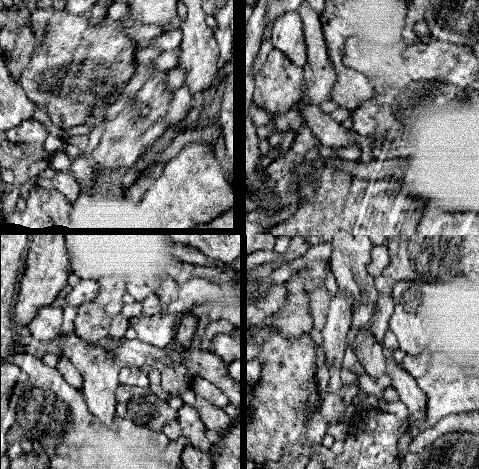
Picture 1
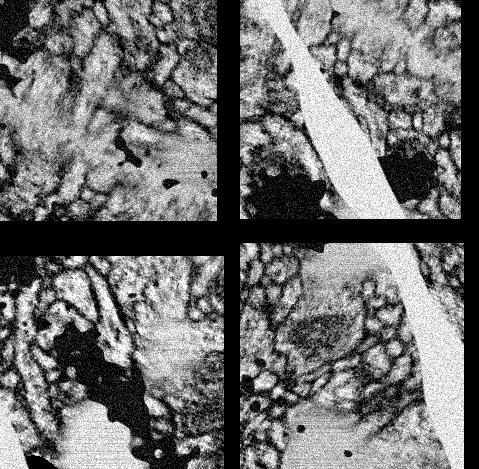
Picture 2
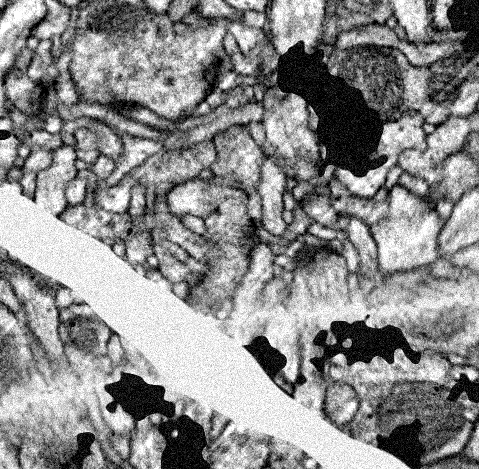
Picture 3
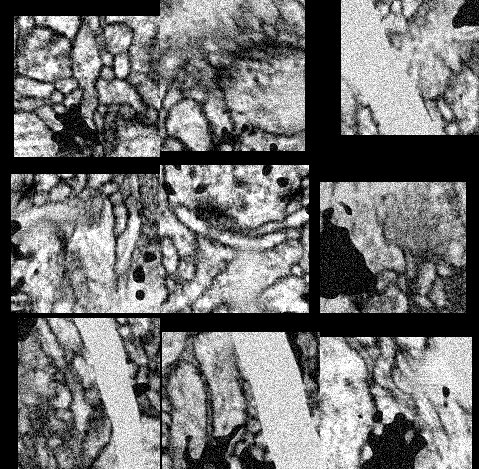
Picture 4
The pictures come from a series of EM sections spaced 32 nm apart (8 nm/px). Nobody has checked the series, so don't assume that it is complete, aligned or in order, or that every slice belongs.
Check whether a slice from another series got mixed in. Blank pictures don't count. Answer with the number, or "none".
none

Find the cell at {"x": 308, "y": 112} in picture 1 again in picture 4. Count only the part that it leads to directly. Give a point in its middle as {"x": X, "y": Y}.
{"x": 110, "y": 92}

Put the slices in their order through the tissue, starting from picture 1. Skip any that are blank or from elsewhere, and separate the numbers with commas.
1, 2, 3, 4

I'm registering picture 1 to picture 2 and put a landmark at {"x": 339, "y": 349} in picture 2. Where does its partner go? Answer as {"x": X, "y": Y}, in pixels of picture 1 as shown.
{"x": 107, "y": 92}

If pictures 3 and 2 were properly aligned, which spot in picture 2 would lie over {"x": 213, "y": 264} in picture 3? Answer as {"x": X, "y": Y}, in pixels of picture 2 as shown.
{"x": 21, "y": 177}

